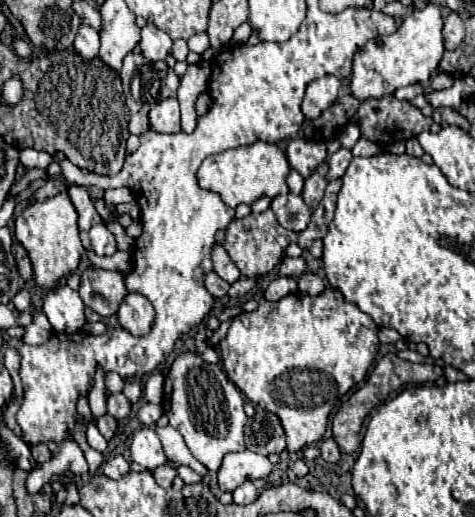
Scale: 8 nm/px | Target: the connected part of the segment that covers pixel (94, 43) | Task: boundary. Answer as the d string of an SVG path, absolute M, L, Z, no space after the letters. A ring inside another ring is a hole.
M81 24L73 46L81 56L85 56L85 60L93 60L99 54L99 32L91 26Z

